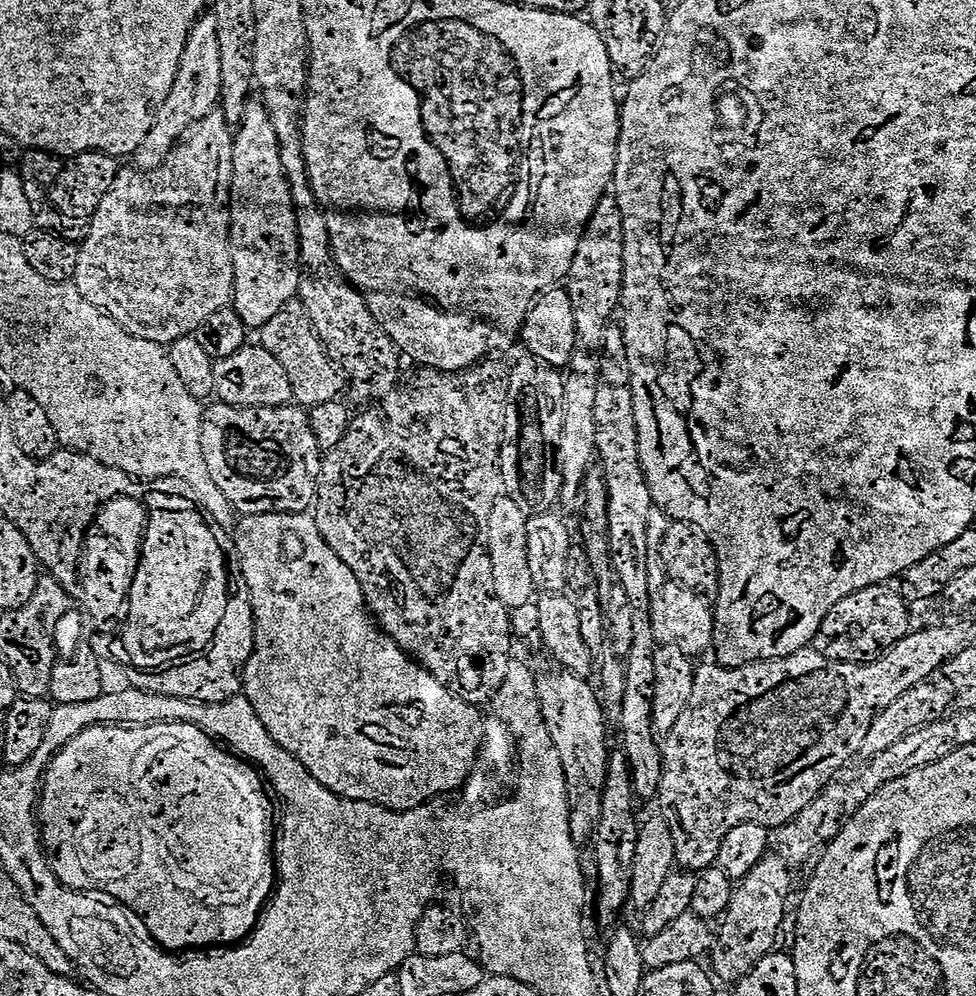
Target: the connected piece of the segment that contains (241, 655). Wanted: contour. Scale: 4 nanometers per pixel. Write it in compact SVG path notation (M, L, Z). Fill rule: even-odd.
M233 595L232 601L228 603L226 618L216 631L216 639L207 649L195 658L185 659L179 666L168 666L159 674L152 674L147 687L161 696L173 696L182 702L201 700L204 706L237 699L241 695L240 675L256 652L256 636L258 640L258 625L251 599L247 595Z

